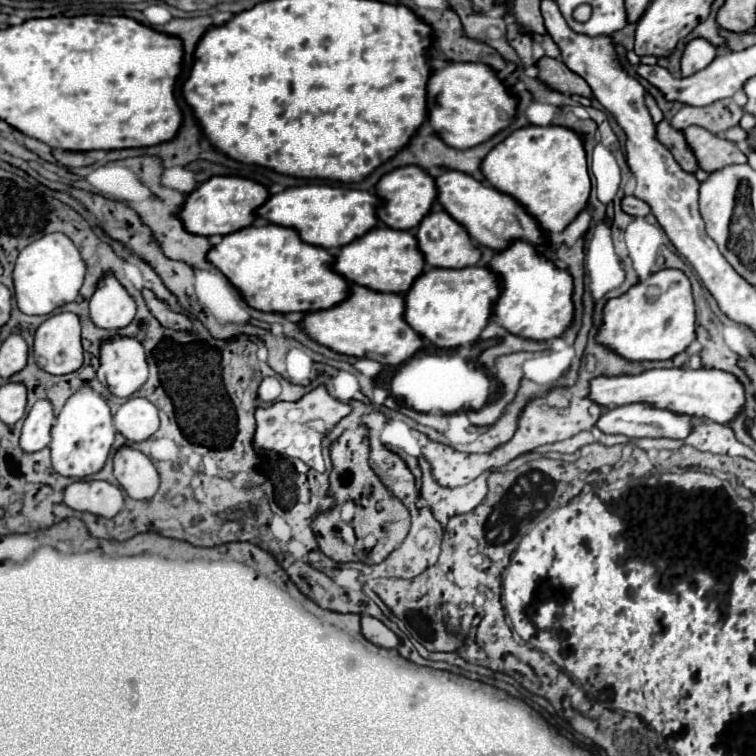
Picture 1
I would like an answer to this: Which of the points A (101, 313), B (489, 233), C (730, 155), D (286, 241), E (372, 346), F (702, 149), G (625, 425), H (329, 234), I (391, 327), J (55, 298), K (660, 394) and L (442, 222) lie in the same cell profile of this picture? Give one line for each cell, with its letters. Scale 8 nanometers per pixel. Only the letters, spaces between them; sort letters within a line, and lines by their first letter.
A
B
C F
D
E I
G
H
J
K
L

